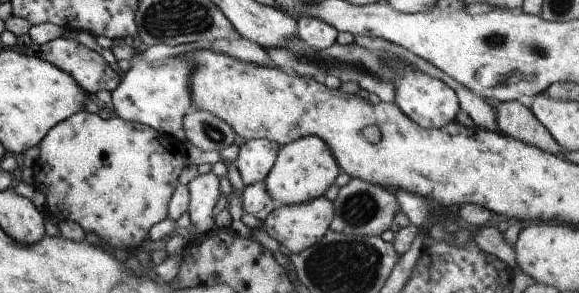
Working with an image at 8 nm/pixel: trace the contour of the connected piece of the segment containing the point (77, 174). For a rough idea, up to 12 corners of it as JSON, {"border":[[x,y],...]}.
{"border":[[86,112],[38,143],[44,211],[117,249],[167,217],[184,142]]}

